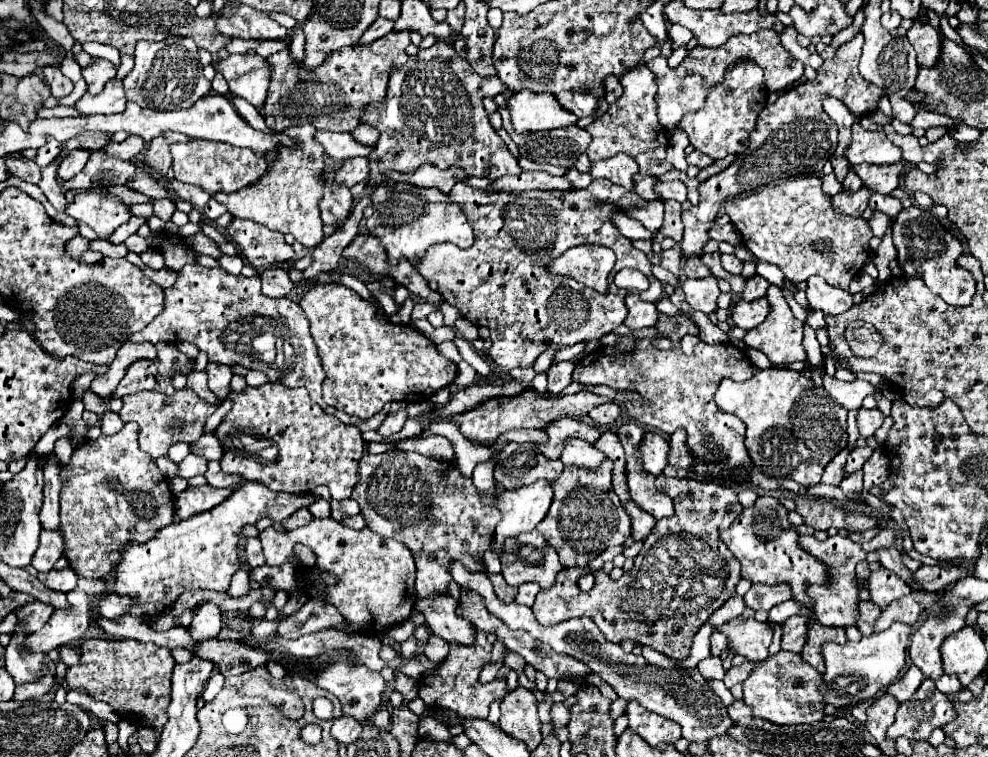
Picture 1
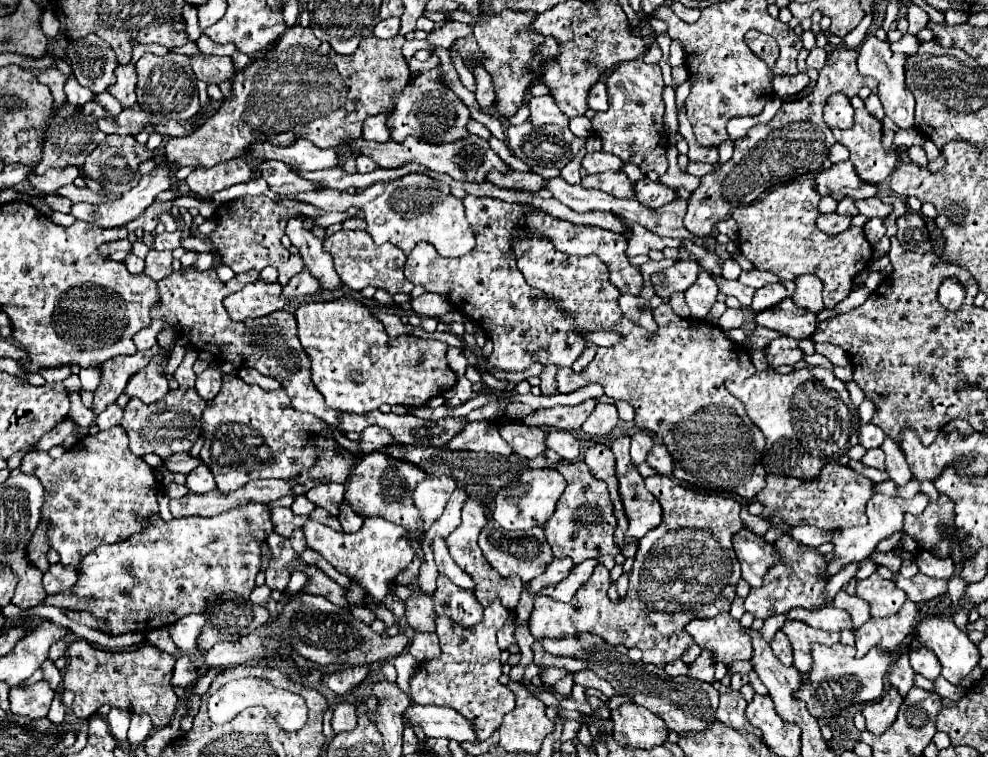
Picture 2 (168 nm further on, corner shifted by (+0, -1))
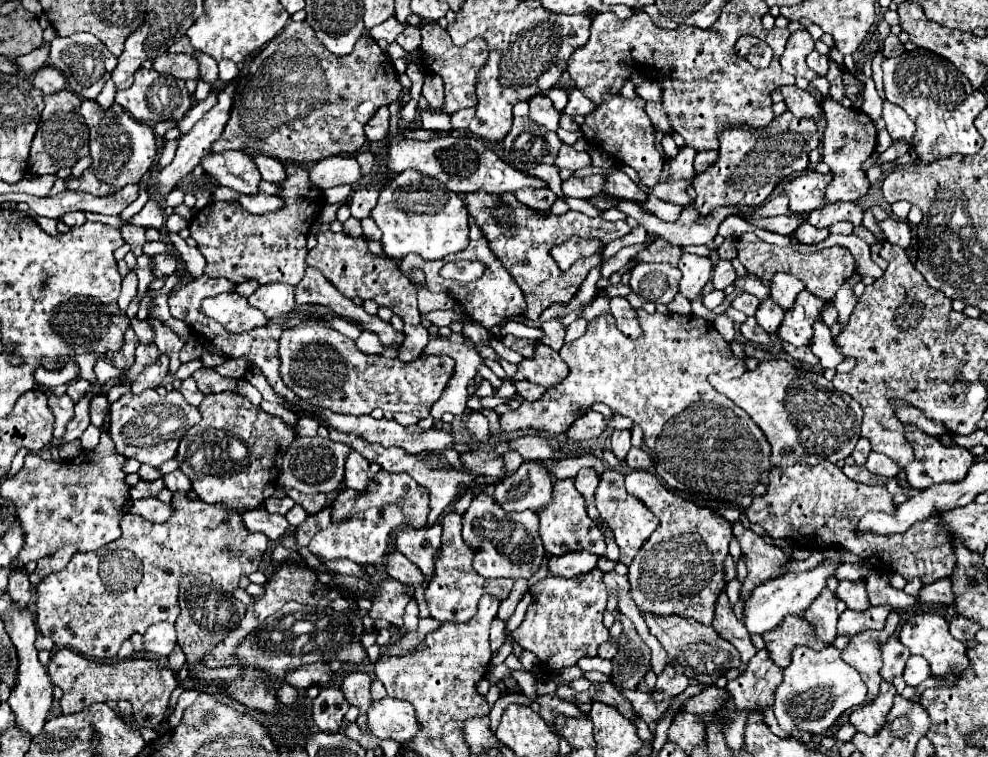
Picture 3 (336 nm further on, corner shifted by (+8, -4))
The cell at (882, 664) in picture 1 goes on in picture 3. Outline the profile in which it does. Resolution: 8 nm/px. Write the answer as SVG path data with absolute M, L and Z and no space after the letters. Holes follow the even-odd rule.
M827 645L821 651L797 647L791 659L791 665L783 671L783 683L777 687L773 703L777 723L783 731L799 727L803 731L823 733L837 721L843 711L865 703L865 683L861 677L853 677L855 669L841 659L841 651L833 645Z

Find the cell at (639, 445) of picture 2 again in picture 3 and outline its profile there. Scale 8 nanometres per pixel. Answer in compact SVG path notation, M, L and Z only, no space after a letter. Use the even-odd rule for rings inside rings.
M613 431L611 435L611 451L617 459L625 459L625 453L631 449L631 433L629 431Z

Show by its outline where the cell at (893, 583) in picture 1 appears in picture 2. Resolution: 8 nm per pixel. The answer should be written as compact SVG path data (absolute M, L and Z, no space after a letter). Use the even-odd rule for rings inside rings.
M877 572L857 582L857 596L869 604L871 616L895 614L907 600L903 590L899 590L893 582L881 578Z

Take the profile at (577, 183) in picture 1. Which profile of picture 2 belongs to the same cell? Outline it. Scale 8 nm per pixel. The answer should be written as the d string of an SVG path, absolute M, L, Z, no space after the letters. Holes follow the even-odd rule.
M623 172L591 174L591 176L583 178L581 186L585 186L585 188L597 188L597 190L613 194L617 198L635 198L635 194L633 194L633 182Z

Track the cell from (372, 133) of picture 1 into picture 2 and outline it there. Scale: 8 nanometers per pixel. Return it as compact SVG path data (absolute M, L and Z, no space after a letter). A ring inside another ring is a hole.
M377 114L373 118L365 120L365 130L363 130L363 138L365 140L377 140L377 142L389 142L389 130L387 130L387 114Z

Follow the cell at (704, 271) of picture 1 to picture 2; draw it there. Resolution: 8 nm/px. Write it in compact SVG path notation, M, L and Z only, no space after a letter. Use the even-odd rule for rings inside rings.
M679 260L673 266L651 274L651 286L659 298L669 298L673 292L685 292L699 274L695 260Z

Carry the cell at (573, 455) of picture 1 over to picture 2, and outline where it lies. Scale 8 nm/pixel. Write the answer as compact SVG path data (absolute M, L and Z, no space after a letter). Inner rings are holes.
M549 430L545 438L545 446L555 450L563 460L575 460L579 456L579 440L565 430Z

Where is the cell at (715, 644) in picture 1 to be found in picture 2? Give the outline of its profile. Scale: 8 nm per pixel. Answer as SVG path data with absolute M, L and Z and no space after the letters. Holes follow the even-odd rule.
M701 652L699 658L689 666L689 672L687 672L689 678L693 680L705 680L705 682L713 682L713 676L715 676L715 666L709 658L709 654Z

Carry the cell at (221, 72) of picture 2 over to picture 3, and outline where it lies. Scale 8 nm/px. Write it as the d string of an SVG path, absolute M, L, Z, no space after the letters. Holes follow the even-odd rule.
M163 53L153 61L153 67L159 73L173 75L177 79L199 81L199 61L187 53Z

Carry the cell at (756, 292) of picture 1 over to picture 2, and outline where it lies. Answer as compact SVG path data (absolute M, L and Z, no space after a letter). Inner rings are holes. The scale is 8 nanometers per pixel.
M779 282L767 284L755 292L751 308L753 308L753 312L765 312L765 310L779 306L785 298L789 298L789 296L787 296L787 290L783 284L779 284Z

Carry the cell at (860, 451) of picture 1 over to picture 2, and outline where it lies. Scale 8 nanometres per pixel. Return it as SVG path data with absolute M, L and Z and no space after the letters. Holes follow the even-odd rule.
M873 448L873 450L867 450L865 456L861 458L861 462L865 466L873 466L877 470L885 470L885 454L881 448Z

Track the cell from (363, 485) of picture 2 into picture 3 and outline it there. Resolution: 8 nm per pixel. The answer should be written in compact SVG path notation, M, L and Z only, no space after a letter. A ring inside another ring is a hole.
M351 451L347 457L347 463L345 463L345 485L349 489L365 493L365 489L369 489L369 483L373 481L377 471L381 471L381 467L377 463L367 461L357 451Z

